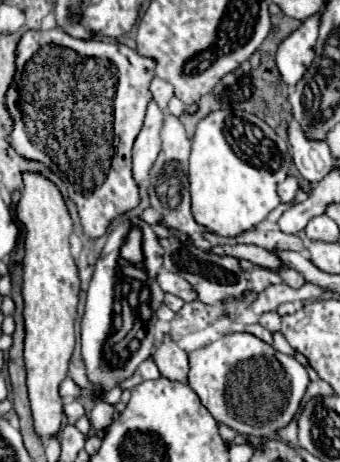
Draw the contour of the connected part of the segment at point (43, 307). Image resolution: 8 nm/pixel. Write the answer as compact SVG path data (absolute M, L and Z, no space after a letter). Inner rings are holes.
M24 174L24 192L20 202L16 204L16 218L26 228L26 256L24 256L24 326L26 326L26 340L24 340L24 360L28 372L28 394L30 394L30 408L34 416L36 434L42 440L48 440L60 432L62 426L62 396L58 392L62 380L68 376L68 362L74 352L74 318L78 306L78 292L80 292L80 278L70 254L68 236L72 232L72 220L64 206L64 200L58 188L42 178L40 174Z

